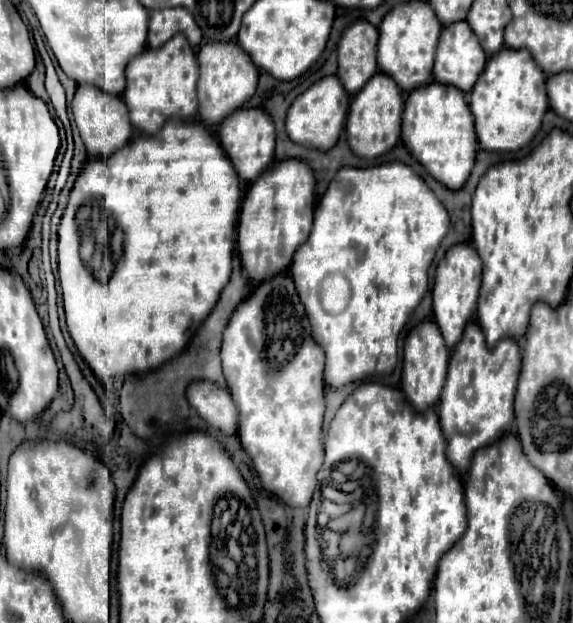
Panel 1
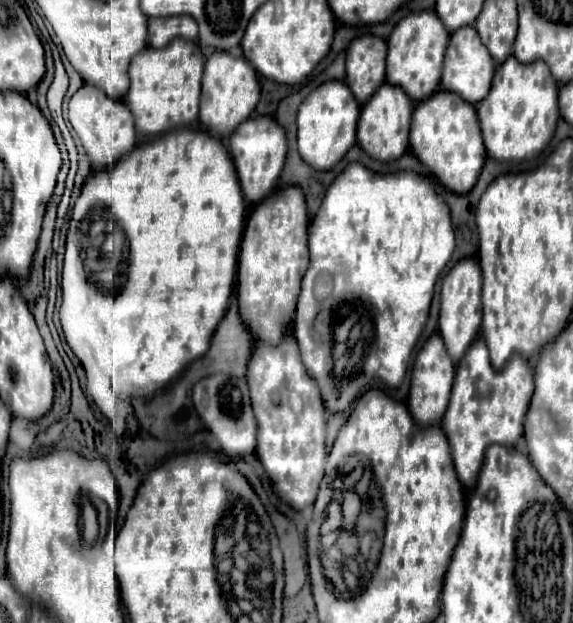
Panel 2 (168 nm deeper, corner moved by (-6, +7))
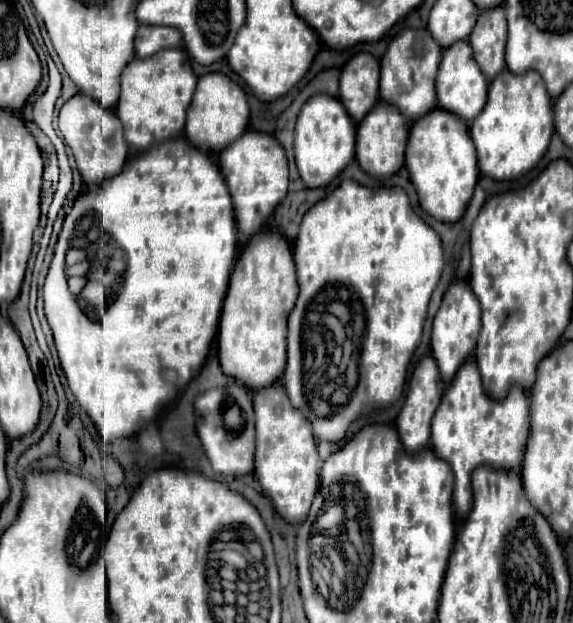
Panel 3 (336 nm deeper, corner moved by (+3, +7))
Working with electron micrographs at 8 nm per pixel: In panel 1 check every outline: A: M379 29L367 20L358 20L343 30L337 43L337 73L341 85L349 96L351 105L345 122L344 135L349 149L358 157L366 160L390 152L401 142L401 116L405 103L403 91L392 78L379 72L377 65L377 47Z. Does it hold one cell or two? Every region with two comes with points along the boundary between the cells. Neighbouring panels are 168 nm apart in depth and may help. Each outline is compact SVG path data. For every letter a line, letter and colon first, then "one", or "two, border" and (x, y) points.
A: two, border (378, 70), (364, 85), (351, 97)

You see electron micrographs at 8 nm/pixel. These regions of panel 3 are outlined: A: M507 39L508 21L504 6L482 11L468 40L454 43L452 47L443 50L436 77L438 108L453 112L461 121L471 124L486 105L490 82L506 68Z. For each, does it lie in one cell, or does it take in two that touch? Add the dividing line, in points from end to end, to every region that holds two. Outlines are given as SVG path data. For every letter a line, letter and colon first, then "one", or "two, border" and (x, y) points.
A: two, border (468, 40), (467, 42), (472, 48), (474, 60), (489, 82)

